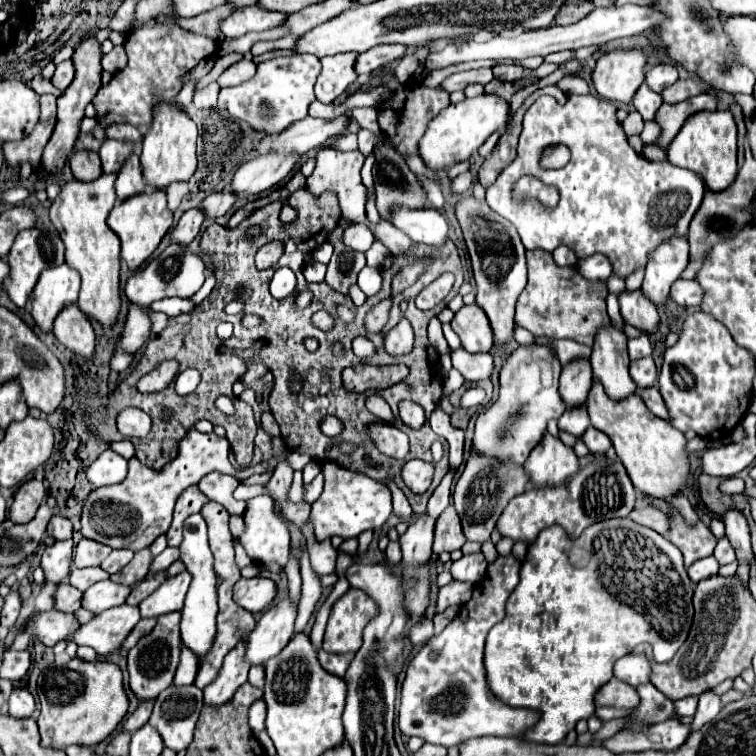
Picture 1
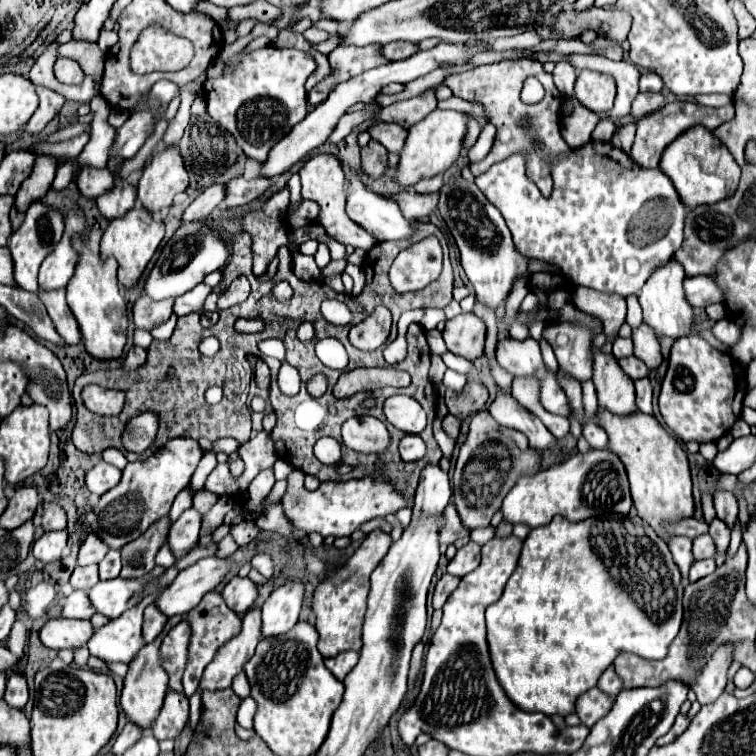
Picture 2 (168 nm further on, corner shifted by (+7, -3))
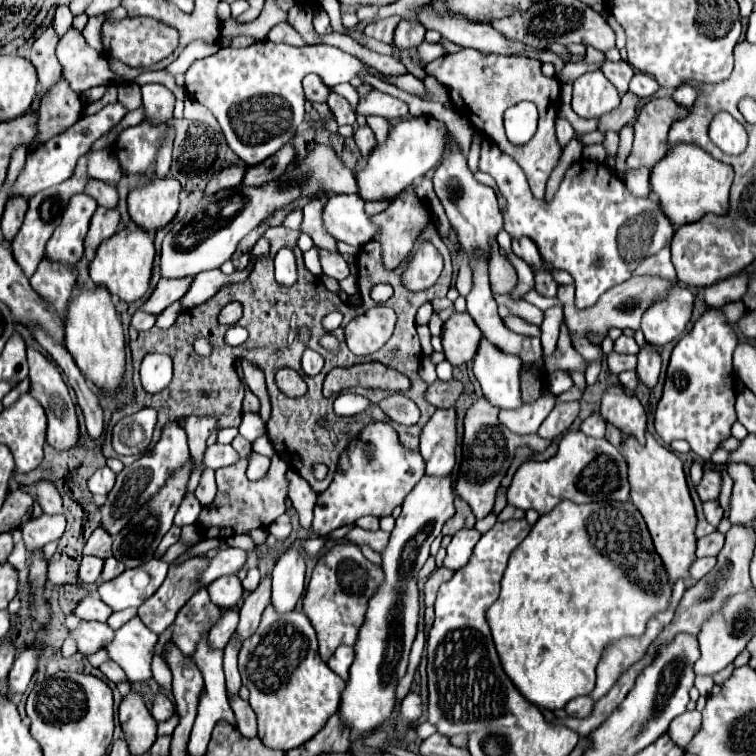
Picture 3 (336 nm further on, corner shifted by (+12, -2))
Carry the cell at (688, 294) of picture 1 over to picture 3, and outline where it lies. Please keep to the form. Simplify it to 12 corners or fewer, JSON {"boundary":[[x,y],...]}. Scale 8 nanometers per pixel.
{"boundary":[[738,275],[704,287],[704,303],[720,307],[740,301],[746,275]]}

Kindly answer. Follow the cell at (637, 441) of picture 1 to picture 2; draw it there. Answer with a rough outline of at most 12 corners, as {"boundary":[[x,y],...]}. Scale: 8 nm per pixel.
{"boundary":[[599,408],[633,506],[665,542],[695,512],[687,454],[653,416]]}

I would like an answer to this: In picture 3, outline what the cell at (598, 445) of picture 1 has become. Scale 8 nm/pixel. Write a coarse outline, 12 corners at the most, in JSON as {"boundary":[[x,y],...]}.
{"boundary":[[598,415],[582,423],[580,431],[588,437],[602,439],[606,421]]}

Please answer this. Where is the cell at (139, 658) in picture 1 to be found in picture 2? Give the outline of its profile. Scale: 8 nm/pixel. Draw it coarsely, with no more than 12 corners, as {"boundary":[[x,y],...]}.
{"boundary":[[181,616],[129,664],[121,708],[149,730],[167,694],[159,646]]}

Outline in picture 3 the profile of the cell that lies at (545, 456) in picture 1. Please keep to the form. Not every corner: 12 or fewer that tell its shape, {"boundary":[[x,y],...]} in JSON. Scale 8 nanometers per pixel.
{"boundary":[[482,339],[474,375],[498,409],[520,409],[520,365]]}

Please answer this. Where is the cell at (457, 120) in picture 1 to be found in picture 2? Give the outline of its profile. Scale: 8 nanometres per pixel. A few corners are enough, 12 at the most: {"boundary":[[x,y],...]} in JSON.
{"boundary":[[433,110],[407,130],[395,182],[443,174],[459,158],[465,114]]}

